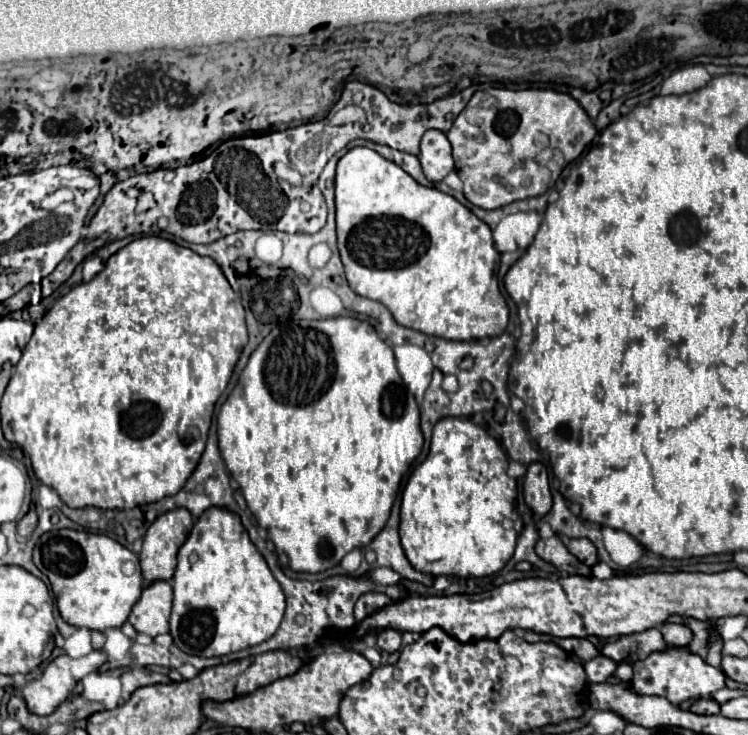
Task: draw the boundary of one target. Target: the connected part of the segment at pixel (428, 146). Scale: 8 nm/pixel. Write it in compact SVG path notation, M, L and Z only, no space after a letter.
M426 130L420 144L420 164L430 182L440 182L454 168L452 148L444 132Z

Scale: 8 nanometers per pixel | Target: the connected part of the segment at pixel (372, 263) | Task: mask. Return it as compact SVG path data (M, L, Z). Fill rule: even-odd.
M366 146L350 148L338 160L336 234L350 288L364 298L382 302L398 324L446 340L478 340L500 336L506 330L508 304L500 294L494 274L500 252L494 248L488 224L454 196L418 184L400 166Z

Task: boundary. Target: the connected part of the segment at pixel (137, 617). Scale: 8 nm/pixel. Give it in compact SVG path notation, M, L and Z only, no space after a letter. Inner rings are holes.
M158 580L148 584L142 590L140 600L134 604L128 622L148 636L158 636L168 632L170 620L170 606L172 606L172 586L166 580Z

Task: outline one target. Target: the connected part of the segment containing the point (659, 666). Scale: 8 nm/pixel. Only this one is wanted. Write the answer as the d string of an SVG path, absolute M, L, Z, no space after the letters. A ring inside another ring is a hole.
M668 646L662 652L648 654L644 660L634 662L632 666L634 666L632 688L638 694L664 696L672 704L682 704L684 700L690 700L690 698L708 698L712 692L724 686L722 670L704 662L696 652L690 652L688 646L680 646L680 648Z

